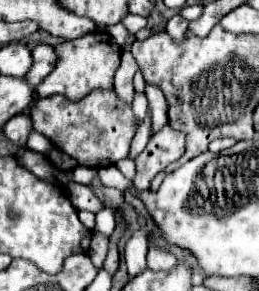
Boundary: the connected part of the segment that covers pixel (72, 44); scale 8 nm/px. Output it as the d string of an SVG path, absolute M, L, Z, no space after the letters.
M104 31L62 41L56 45L56 55L58 55L58 63L54 71L38 85L38 97L50 97L54 93L62 93L70 101L78 101L84 95L88 95L90 89L112 87L114 73L120 65L120 51L116 51L116 43Z

